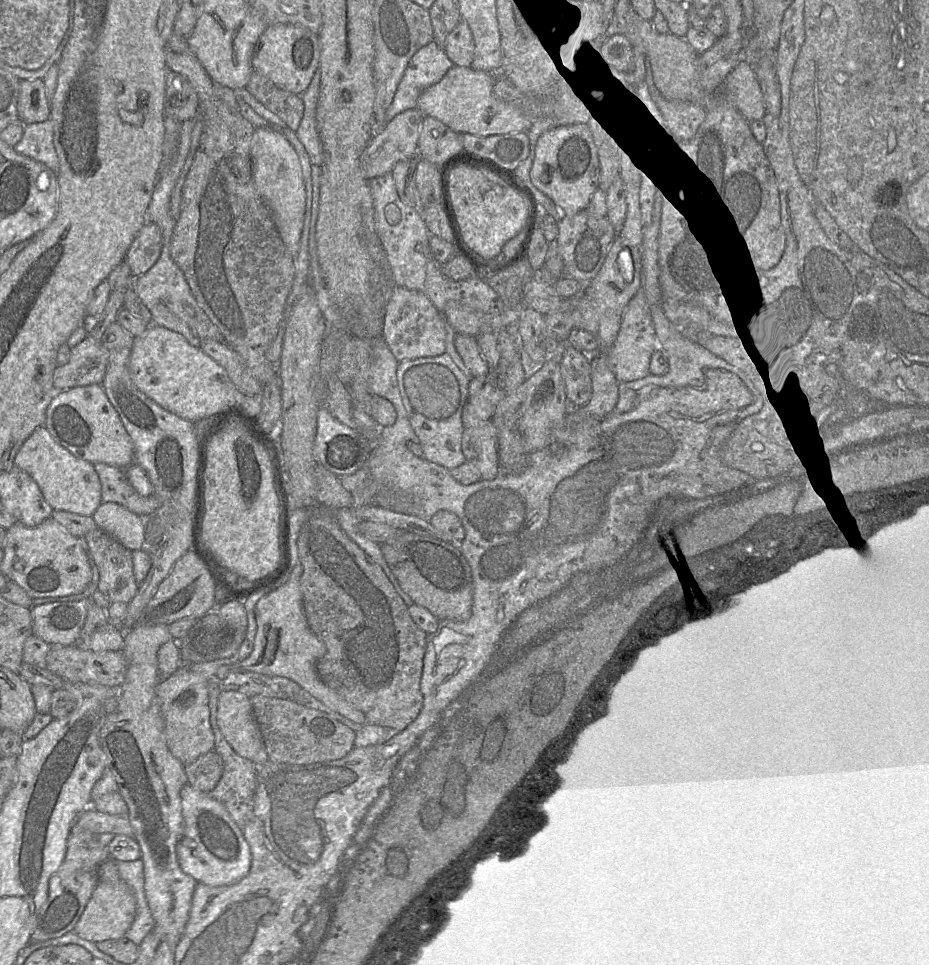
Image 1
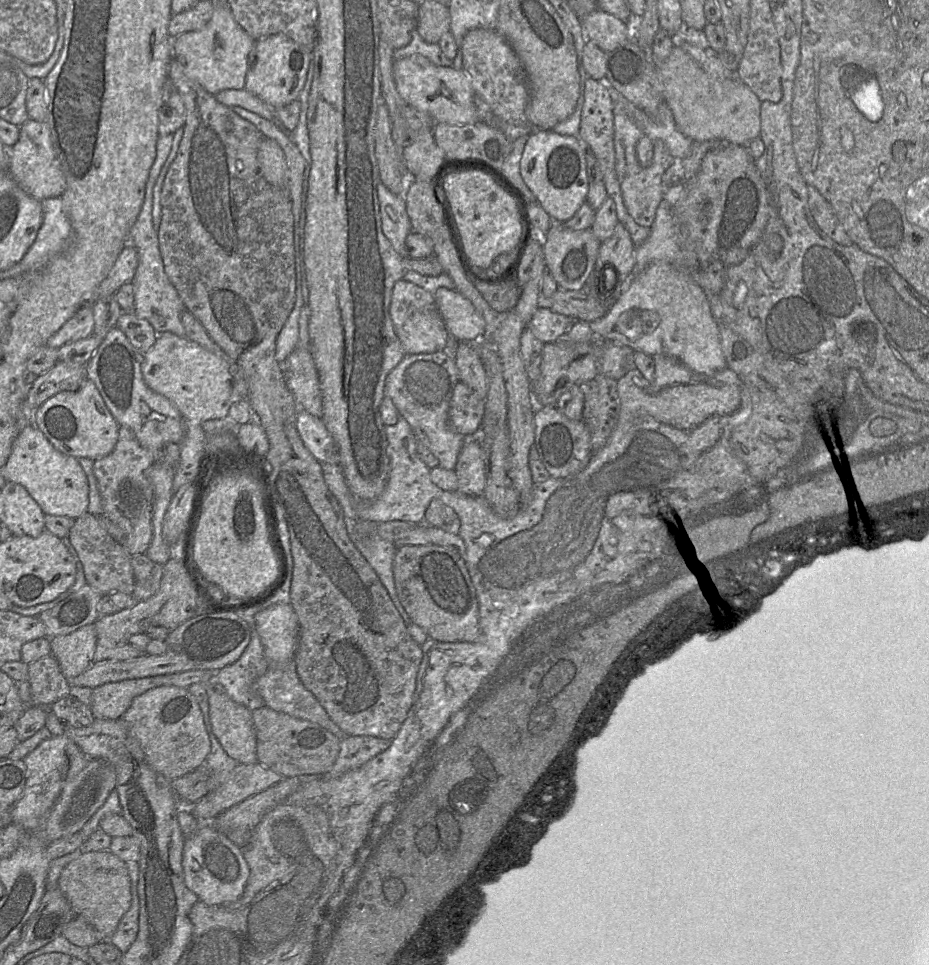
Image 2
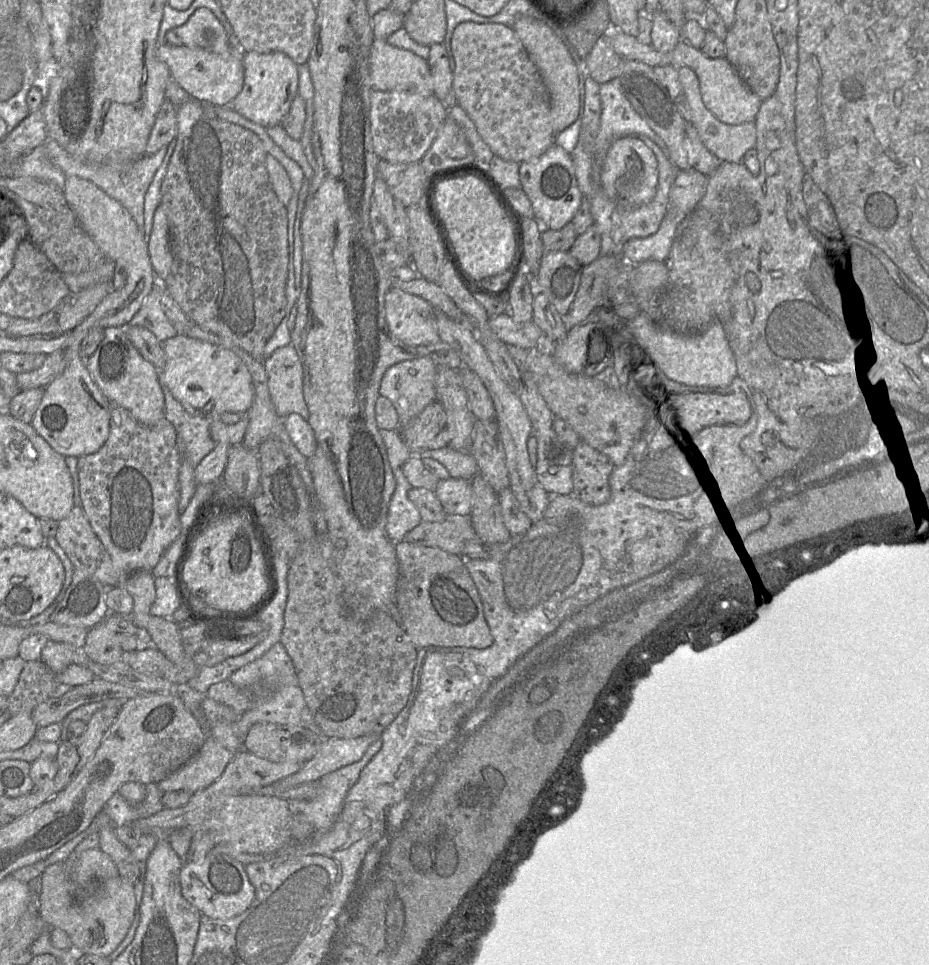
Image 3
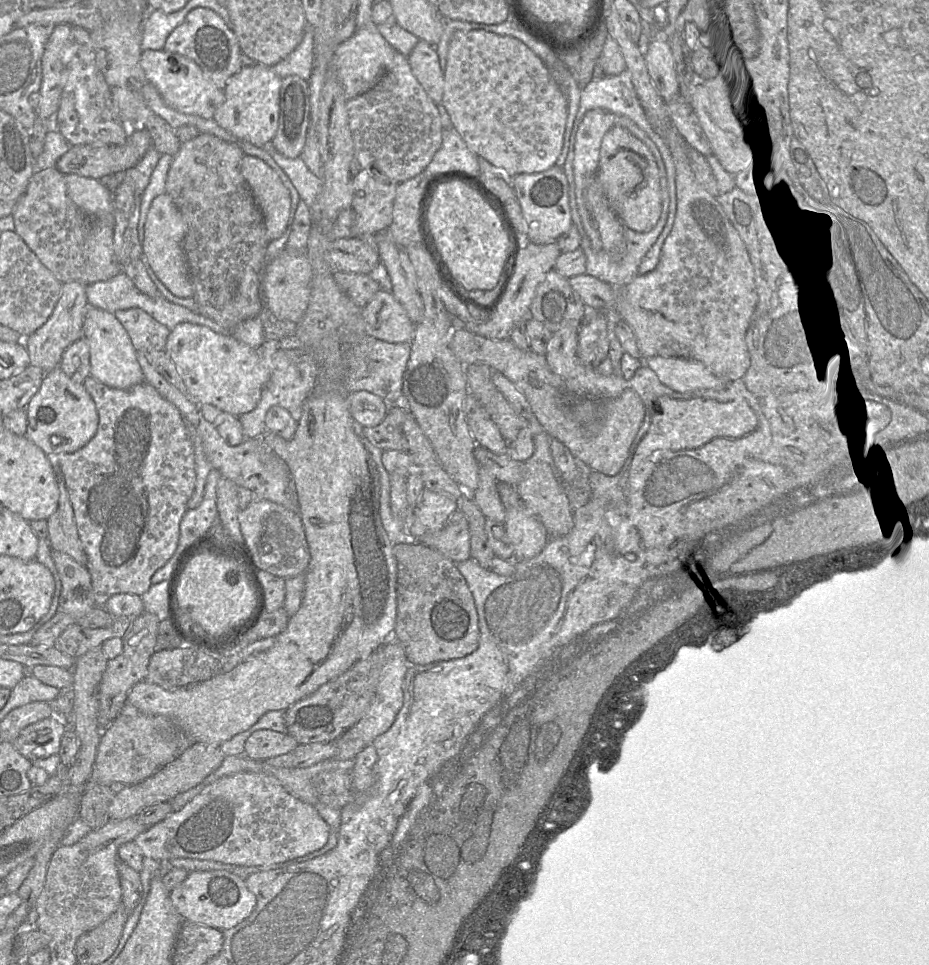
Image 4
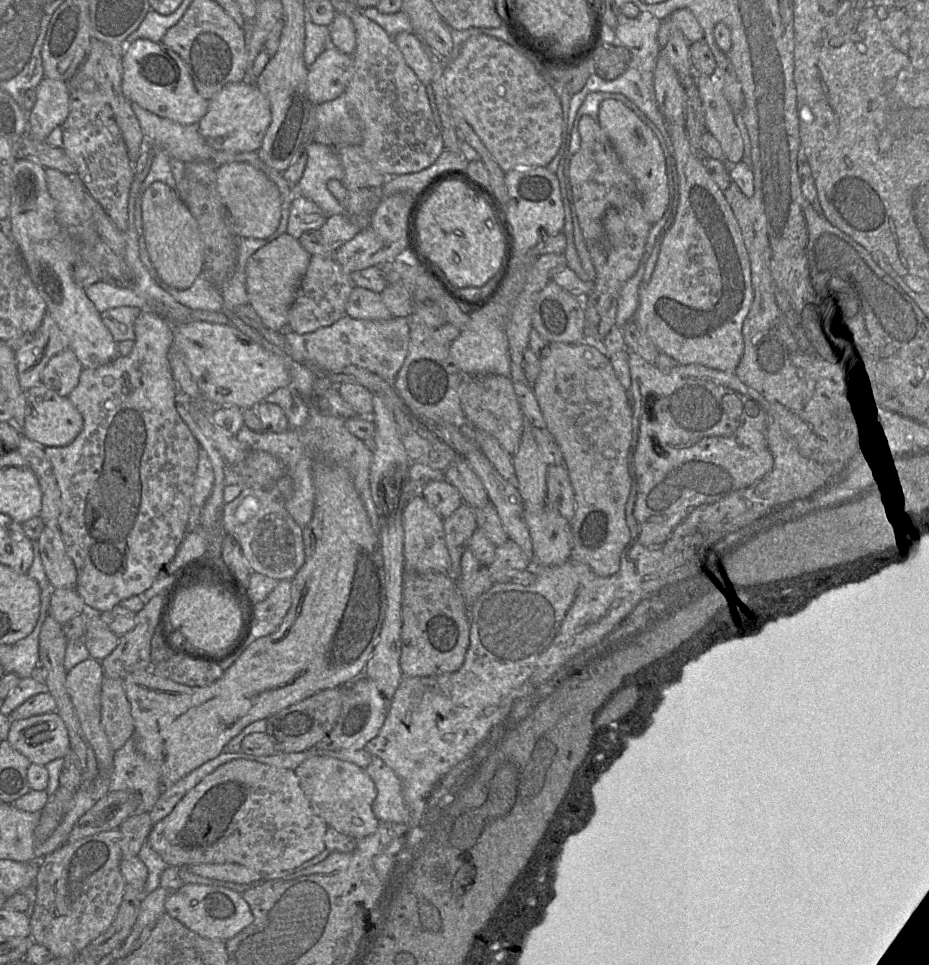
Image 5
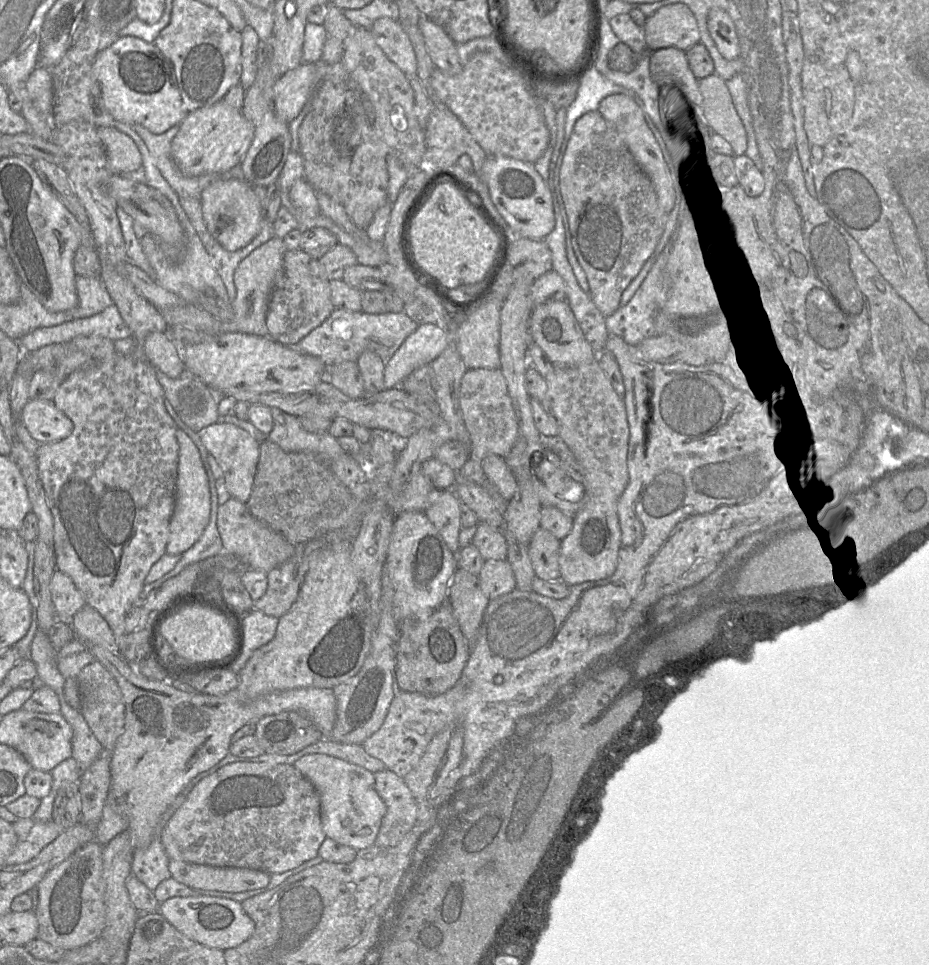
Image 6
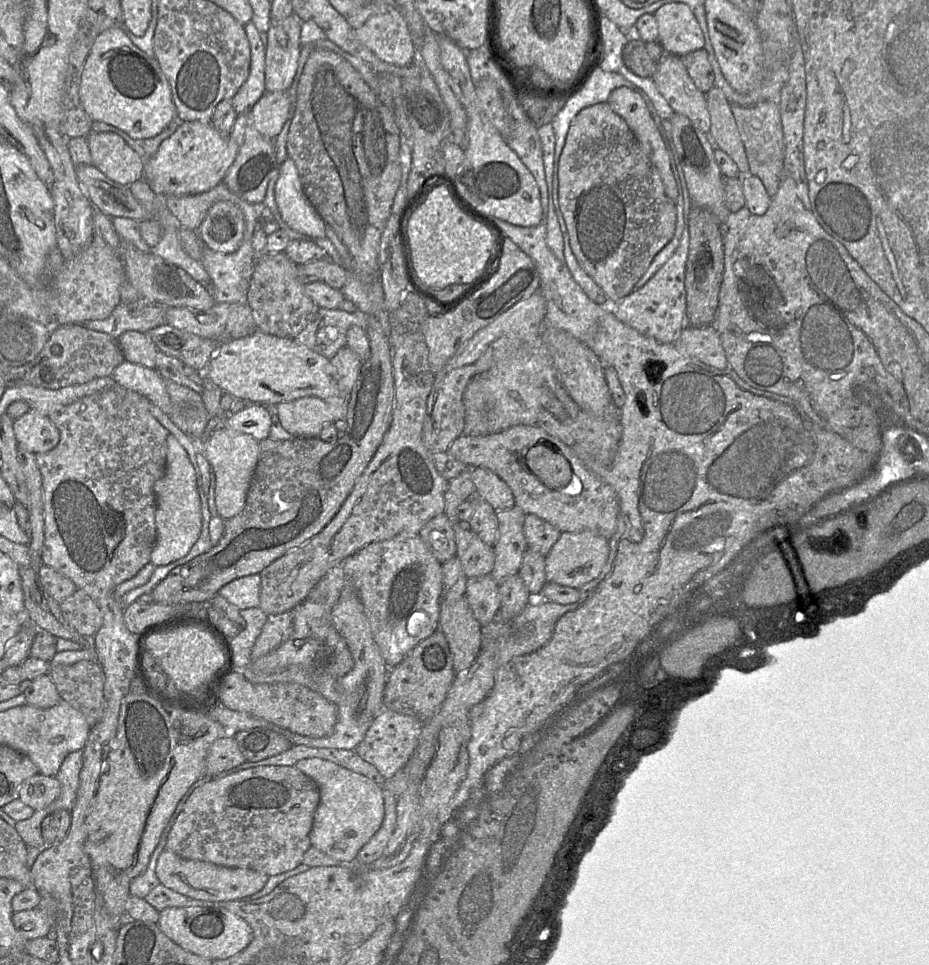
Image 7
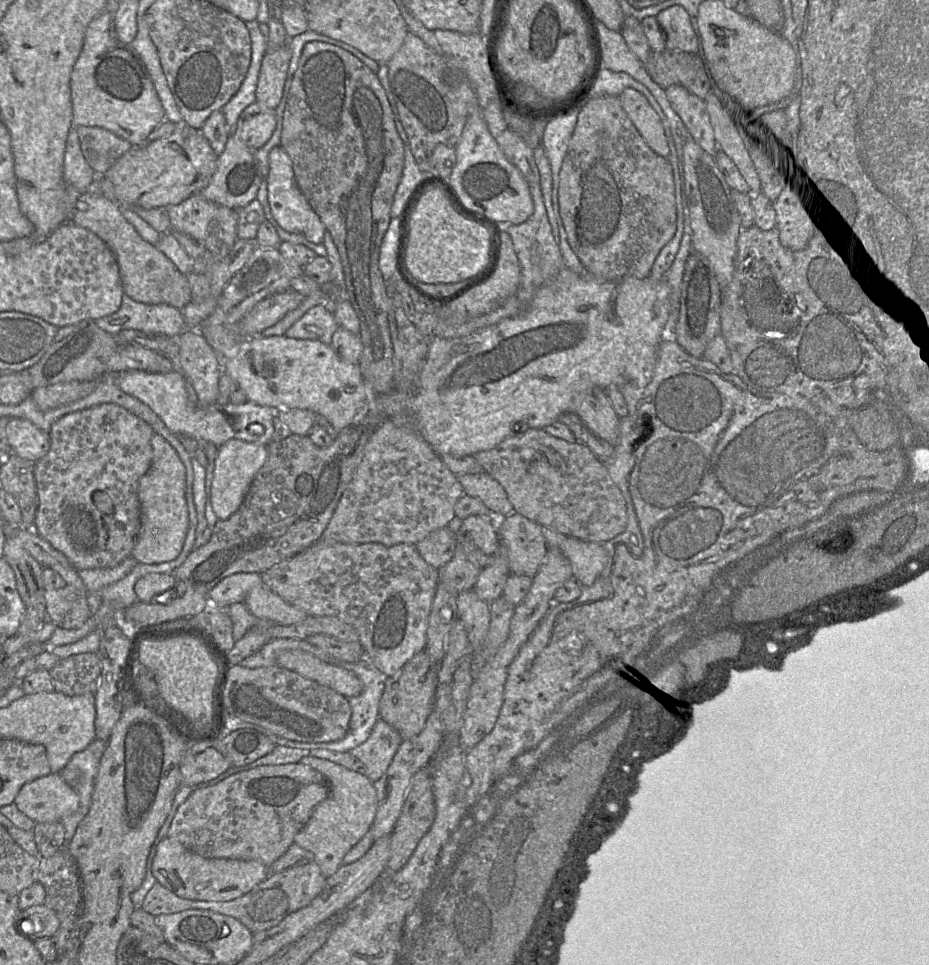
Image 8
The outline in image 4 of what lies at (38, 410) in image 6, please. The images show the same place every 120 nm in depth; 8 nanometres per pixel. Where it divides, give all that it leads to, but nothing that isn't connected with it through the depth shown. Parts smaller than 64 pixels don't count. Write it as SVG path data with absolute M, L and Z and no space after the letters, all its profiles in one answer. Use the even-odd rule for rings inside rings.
M56 366L46 372L37 393L26 407L27 430L25 436L53 458L61 453L73 453L83 448L96 434L99 415L94 400L79 383Z

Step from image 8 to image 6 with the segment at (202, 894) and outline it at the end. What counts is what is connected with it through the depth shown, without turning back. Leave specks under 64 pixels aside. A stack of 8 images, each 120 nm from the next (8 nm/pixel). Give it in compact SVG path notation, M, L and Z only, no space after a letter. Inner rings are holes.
M169 860L171 877L192 889L238 893L265 888L270 874L248 868L215 867Z

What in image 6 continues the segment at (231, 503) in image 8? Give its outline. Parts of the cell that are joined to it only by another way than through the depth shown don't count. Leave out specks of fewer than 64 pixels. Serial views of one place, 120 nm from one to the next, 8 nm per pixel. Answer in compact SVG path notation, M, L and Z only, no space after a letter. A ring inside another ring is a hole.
M222 422L209 425L199 433L202 443L222 468L225 485L231 497L243 503L247 503L252 493L258 466L260 443L241 428Z

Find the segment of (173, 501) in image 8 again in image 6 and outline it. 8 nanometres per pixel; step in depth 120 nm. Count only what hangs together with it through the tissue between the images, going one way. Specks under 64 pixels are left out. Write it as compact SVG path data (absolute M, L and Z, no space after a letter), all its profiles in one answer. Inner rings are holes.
M177 429L176 438L179 445L179 462L175 506L170 519L166 546L166 554L169 555L182 555L197 542L209 522L211 510L209 480L200 452L182 430Z

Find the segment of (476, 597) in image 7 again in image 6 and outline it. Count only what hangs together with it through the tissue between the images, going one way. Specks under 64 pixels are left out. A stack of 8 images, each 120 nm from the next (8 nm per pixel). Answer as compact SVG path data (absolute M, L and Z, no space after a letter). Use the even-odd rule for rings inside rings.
M486 560L478 573L479 586L489 599L495 599L515 589L516 581L509 562Z

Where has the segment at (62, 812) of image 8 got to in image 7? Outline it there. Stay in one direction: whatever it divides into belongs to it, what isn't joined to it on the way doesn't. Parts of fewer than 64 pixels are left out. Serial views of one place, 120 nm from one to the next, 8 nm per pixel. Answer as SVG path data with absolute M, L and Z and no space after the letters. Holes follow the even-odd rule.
M38 773L21 784L18 799L37 811L48 807L60 793L61 784L56 777Z

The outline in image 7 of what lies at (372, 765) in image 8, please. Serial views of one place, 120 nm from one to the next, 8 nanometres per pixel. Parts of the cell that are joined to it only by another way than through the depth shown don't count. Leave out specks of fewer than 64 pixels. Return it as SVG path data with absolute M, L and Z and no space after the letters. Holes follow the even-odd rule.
M383 710L372 721L364 739L355 751L387 780L393 777L413 755L419 744L422 729L423 723L413 716Z

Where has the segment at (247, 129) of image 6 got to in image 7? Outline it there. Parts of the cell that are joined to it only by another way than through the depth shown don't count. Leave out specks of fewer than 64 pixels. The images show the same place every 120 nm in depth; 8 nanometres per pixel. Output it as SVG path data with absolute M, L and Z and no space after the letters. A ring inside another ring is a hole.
M181 122L175 132L159 145L157 152L151 158L147 158L142 178L155 194L197 194L222 181L237 151L237 144L228 136L220 135L210 122Z

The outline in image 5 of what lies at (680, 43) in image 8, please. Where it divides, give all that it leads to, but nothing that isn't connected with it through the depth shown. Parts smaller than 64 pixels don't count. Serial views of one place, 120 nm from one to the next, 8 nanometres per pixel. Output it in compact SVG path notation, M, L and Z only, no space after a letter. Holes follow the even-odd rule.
M677 9L662 20L657 39L663 48L676 32L682 32L690 44L704 39L704 32L697 18L689 9Z

